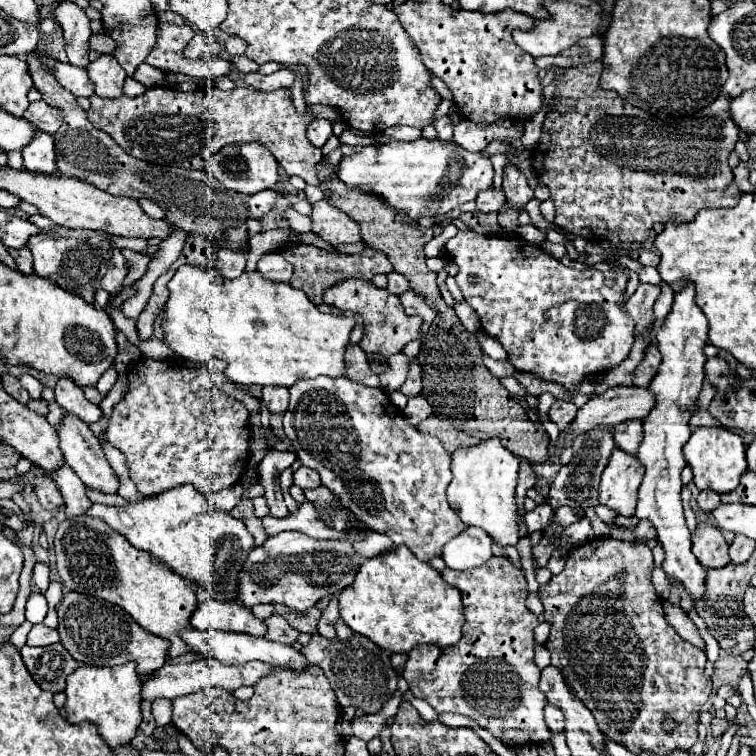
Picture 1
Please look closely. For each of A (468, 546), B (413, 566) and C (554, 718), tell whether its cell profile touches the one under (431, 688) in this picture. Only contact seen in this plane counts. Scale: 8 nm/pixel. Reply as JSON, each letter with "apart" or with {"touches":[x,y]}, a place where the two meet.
{"A":{"touches":[472,567]},"B":{"touches":[462,615]},"C":{"touches":[545,719]}}

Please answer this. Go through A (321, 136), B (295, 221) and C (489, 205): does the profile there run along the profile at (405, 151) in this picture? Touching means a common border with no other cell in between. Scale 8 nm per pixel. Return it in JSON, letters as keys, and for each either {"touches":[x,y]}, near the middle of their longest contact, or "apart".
{"A":"apart","B":"apart","C":{"touches":[481,191]}}

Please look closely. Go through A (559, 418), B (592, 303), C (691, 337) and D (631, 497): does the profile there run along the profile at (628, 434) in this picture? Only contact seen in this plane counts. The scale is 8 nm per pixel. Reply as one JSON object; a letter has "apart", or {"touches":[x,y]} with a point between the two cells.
{"A":"apart","B":"apart","C":{"touches":[642,437]},"D":{"touches":[625,451]}}

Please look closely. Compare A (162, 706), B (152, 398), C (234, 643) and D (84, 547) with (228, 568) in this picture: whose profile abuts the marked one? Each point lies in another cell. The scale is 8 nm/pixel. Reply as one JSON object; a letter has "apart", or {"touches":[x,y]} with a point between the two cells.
{"A":"apart","B":{"touches":[176,486]},"C":"apart","D":{"touches":[141,549]}}

